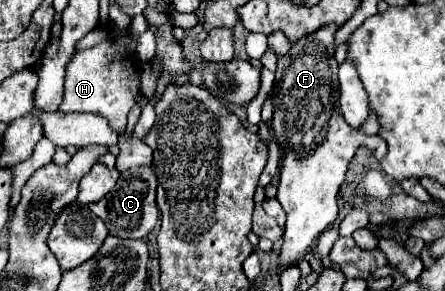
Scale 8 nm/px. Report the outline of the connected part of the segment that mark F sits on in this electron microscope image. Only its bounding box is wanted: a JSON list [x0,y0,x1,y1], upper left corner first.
[270,24,386,270]

